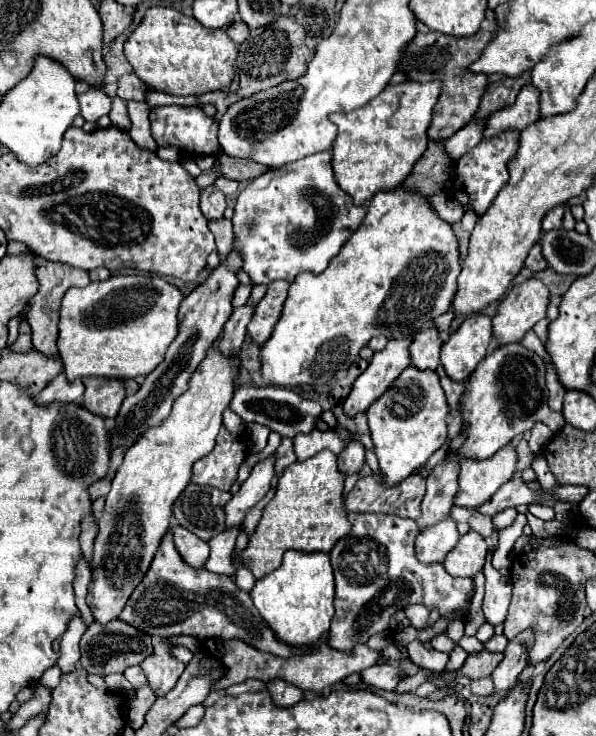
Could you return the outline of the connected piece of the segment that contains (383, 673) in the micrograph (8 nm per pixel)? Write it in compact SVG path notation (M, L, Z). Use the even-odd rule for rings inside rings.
M382 664L382 666L372 666L366 668L364 672L360 672L362 682L368 686L376 686L382 690L392 690L396 686L396 682L402 678L402 672L398 668L394 668L392 664Z

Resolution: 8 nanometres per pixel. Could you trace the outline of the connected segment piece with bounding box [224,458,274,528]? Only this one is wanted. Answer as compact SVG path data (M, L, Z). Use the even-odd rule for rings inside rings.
M266 458L252 468L252 474L248 476L248 480L224 506L226 528L234 528L242 524L246 510L250 510L270 490L272 476L274 476L274 458Z

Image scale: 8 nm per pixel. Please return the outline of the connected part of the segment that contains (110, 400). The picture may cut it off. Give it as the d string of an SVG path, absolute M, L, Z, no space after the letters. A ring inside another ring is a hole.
M84 378L84 396L80 400L80 406L88 412L102 416L102 418L114 418L122 406L122 400L126 398L122 380L114 378Z

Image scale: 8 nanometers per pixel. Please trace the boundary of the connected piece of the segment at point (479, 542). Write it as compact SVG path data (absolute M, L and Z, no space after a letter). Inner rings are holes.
M470 530L448 552L448 556L444 558L444 568L450 576L474 578L486 562L486 552L488 552L488 546L484 538L478 532Z

